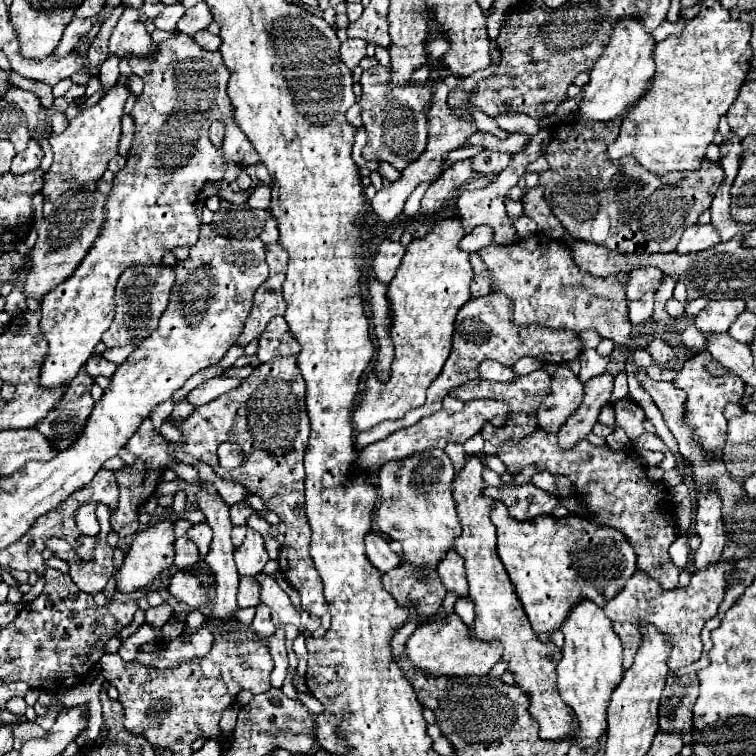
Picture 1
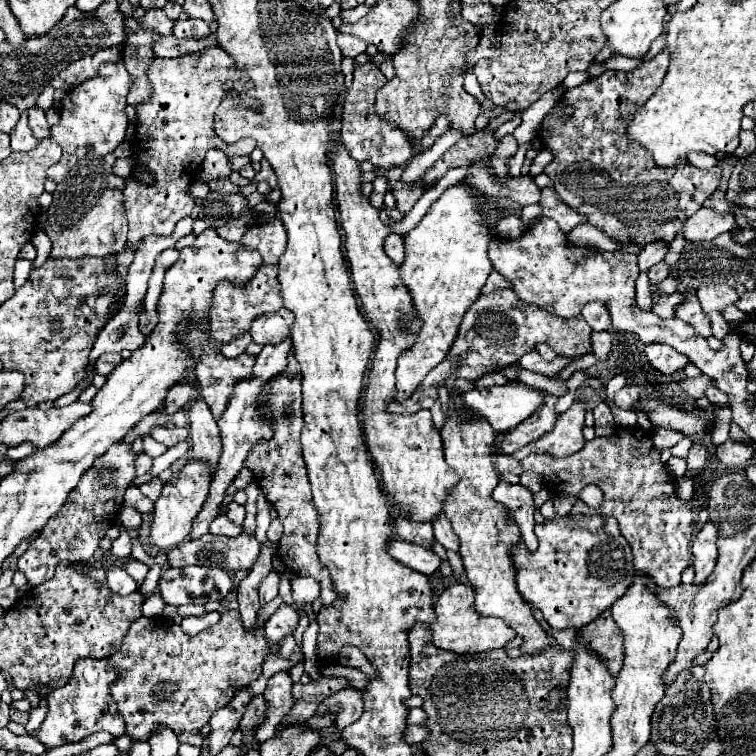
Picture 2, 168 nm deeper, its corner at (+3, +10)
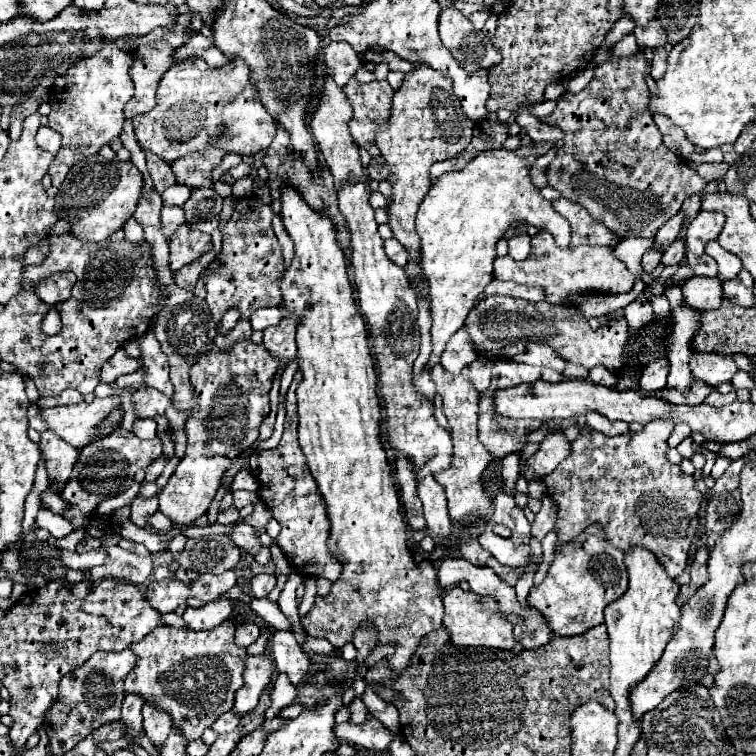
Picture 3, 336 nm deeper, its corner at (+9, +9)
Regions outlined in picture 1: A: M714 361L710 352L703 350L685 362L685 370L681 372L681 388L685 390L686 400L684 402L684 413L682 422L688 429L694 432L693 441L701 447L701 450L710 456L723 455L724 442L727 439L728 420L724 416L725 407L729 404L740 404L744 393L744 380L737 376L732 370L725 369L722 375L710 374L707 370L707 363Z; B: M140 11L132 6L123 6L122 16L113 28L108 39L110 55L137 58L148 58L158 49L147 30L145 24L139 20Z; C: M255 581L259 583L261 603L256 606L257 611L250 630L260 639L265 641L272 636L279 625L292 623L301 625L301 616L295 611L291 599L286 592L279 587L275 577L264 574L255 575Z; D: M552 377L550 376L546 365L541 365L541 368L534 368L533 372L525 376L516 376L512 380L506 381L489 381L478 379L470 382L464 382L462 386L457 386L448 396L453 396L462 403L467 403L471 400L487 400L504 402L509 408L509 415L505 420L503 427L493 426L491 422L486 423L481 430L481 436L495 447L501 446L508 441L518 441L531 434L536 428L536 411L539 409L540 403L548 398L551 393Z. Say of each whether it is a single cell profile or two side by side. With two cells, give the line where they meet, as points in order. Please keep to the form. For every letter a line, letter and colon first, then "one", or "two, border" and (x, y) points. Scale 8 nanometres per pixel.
A: one
B: one
C: two, border (261, 603), (264, 603), (270, 611), (271, 621), (275, 627)
D: one

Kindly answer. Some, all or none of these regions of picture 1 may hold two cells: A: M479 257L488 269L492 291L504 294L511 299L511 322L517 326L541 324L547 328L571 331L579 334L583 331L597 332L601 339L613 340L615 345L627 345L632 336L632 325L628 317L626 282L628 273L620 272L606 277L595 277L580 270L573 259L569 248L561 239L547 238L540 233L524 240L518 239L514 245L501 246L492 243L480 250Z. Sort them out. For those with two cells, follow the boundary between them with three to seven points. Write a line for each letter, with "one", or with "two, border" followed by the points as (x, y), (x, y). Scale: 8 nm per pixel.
A: one

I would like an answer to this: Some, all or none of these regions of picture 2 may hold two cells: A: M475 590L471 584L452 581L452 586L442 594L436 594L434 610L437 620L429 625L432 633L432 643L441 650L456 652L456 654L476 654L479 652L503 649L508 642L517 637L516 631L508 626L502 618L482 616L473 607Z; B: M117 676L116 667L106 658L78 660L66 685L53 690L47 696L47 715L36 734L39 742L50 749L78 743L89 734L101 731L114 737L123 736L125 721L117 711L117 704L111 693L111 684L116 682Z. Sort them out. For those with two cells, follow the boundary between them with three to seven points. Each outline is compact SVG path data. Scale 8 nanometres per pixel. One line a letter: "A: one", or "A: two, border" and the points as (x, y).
A: one
B: one

